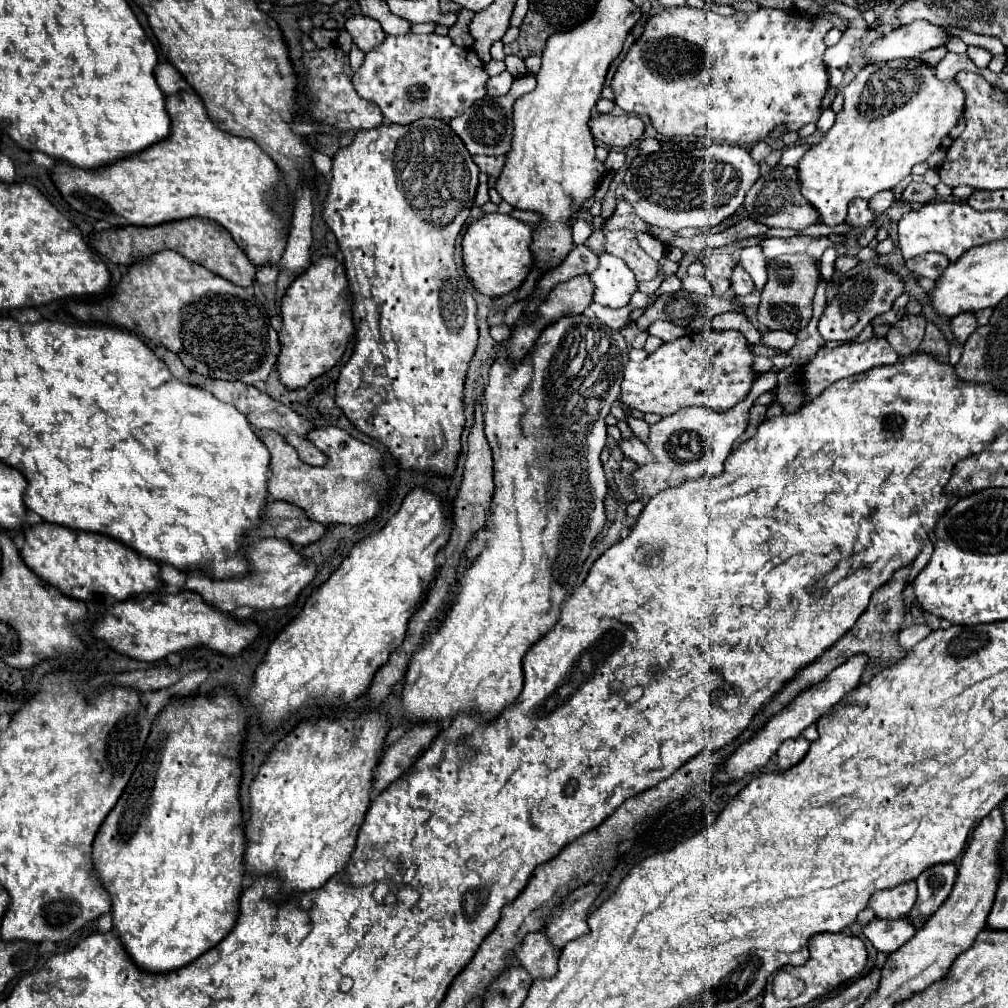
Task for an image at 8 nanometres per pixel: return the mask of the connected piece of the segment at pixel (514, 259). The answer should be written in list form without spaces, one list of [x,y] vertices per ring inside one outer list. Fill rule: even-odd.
[[[485,214],[481,220],[473,222],[461,242],[463,248],[463,270],[469,278],[469,282],[475,286],[477,292],[497,298],[503,294],[509,294],[511,290],[519,288],[527,274],[533,268],[533,254],[531,254],[531,242],[533,242],[533,228],[503,214]]]

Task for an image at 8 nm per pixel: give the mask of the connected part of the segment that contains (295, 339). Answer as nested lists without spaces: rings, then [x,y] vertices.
[[[323,256],[319,262],[309,266],[309,270],[299,274],[281,300],[281,320],[283,320],[283,328],[279,332],[281,350],[277,356],[277,374],[281,384],[285,384],[285,388],[297,390],[309,384],[313,378],[329,372],[341,360],[347,348],[347,342],[351,334],[355,332],[355,326],[351,320],[351,294],[349,294],[343,264],[335,260],[333,256]]]

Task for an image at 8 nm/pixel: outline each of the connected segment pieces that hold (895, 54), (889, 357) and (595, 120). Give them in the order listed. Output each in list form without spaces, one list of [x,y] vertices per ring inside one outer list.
[[[917,20],[895,28],[891,34],[869,44],[861,54],[861,60],[865,66],[885,64],[889,60],[915,60],[921,52],[947,46],[953,38],[957,38],[957,34],[951,34],[947,28]]]
[[[873,336],[867,342],[851,342],[851,344],[839,344],[835,348],[821,348],[815,354],[815,358],[803,366],[803,384],[805,384],[805,394],[807,394],[805,400],[809,402],[809,400],[817,398],[827,386],[831,386],[833,382],[837,382],[841,378],[867,372],[875,366],[891,366],[897,362],[899,362],[899,356],[893,352],[889,342],[879,336]]]
[[[597,114],[589,120],[591,134],[607,146],[631,146],[635,140],[641,138],[645,124],[635,114]]]

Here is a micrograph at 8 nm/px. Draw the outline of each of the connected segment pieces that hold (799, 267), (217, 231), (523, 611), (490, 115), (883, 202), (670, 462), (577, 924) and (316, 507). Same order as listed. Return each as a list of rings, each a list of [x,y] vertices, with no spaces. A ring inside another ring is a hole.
[[[805,254],[777,256],[777,260],[767,260],[767,274],[769,274],[769,280],[761,294],[757,320],[769,330],[787,330],[797,334],[809,324],[813,316],[813,296],[819,284],[817,260]]]
[[[185,218],[185,220],[171,220],[157,226],[125,226],[125,228],[109,228],[99,234],[91,235],[91,244],[111,262],[115,264],[133,264],[145,256],[151,256],[159,250],[177,250],[185,258],[205,266],[213,274],[219,274],[231,280],[237,286],[251,286],[255,280],[255,266],[245,256],[245,252],[233,242],[231,234],[219,226],[217,222],[205,218]]]
[[[577,314],[577,316],[565,316],[561,320],[555,320],[541,332],[537,338],[537,344],[533,346],[533,352],[517,364],[517,368],[509,368],[505,360],[497,360],[493,368],[489,370],[489,384],[485,388],[485,436],[493,452],[495,460],[495,494],[493,504],[489,504],[489,524],[477,532],[477,540],[465,548],[465,564],[457,570],[457,596],[453,596],[453,604],[449,604],[449,612],[441,618],[441,624],[425,636],[425,644],[417,648],[417,652],[411,658],[407,676],[405,676],[405,688],[403,688],[403,704],[407,710],[407,718],[415,718],[419,722],[437,722],[441,720],[443,726],[449,726],[453,716],[459,712],[469,712],[473,708],[479,710],[479,714],[485,720],[495,718],[507,704],[511,704],[523,690],[523,656],[527,650],[543,638],[559,620],[561,604],[567,598],[567,594],[573,590],[573,584],[577,582],[579,570],[587,556],[591,554],[593,540],[597,534],[601,534],[605,526],[605,494],[607,494],[607,478],[603,472],[603,464],[599,460],[599,454],[605,446],[607,438],[607,424],[605,416],[611,412],[611,406],[617,402],[621,392],[621,380],[623,380],[623,364],[629,362],[629,348],[625,338],[619,330],[613,330],[605,326],[599,318]],[[551,478],[559,480],[557,488],[551,488]]]
[[[525,74],[525,76],[517,76],[513,80],[511,90],[501,96],[501,98],[489,98],[485,96],[483,100],[479,100],[477,104],[473,104],[471,108],[467,108],[461,116],[449,120],[449,126],[453,128],[453,132],[457,132],[457,136],[463,140],[465,148],[471,154],[485,154],[485,156],[497,156],[497,154],[507,154],[511,148],[511,136],[513,136],[513,120],[511,120],[511,112],[513,112],[513,104],[519,96],[531,92],[535,88],[535,76],[533,74]]]
[[[891,190],[882,191],[881,194],[873,196],[873,200],[869,200],[871,210],[873,210],[875,214],[883,214],[894,202],[895,198],[893,198],[893,192],[891,192]]]
[[[777,354],[771,360],[773,360],[773,368],[769,372],[759,374],[759,378],[753,382],[753,392],[749,392],[749,396],[741,404],[737,404],[733,410],[713,412],[711,408],[705,408],[705,406],[689,406],[689,408],[681,408],[679,412],[675,412],[671,416],[661,418],[657,424],[651,424],[647,448],[655,454],[657,462],[641,466],[637,472],[631,474],[631,478],[633,478],[631,486],[639,498],[643,498],[643,496],[651,498],[667,488],[679,486],[685,480],[695,480],[705,474],[717,476],[723,472],[723,464],[725,464],[727,456],[731,454],[735,440],[747,428],[749,408],[753,406],[753,402],[749,402],[749,400],[755,400],[757,396],[773,390],[777,386],[777,372],[785,370],[793,364],[791,358],[785,354]]]
[[[585,884],[577,888],[563,904],[559,910],[551,914],[551,920],[547,924],[545,934],[551,938],[555,948],[563,948],[567,942],[573,938],[579,938],[589,932],[587,926],[587,914],[595,898],[601,894],[603,886],[601,884]]]
[[[337,426],[313,428],[307,438],[327,456],[327,462],[325,466],[307,466],[277,432],[269,432],[259,438],[271,452],[271,478],[267,490],[275,500],[285,500],[299,506],[311,520],[317,520],[325,526],[359,526],[373,518],[381,508],[381,496],[387,488],[387,480],[381,466],[381,454],[373,446],[355,440]]]

